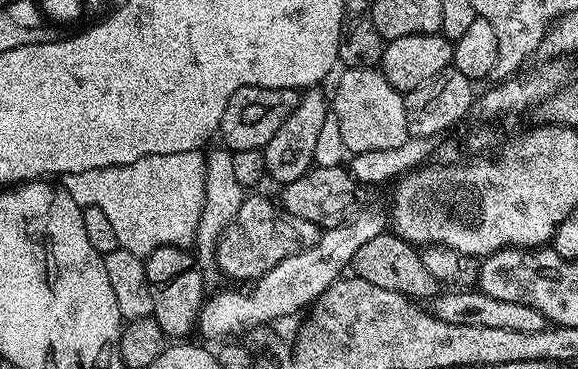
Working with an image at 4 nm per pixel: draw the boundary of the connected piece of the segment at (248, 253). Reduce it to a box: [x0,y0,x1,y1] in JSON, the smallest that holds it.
[216,196,319,283]

